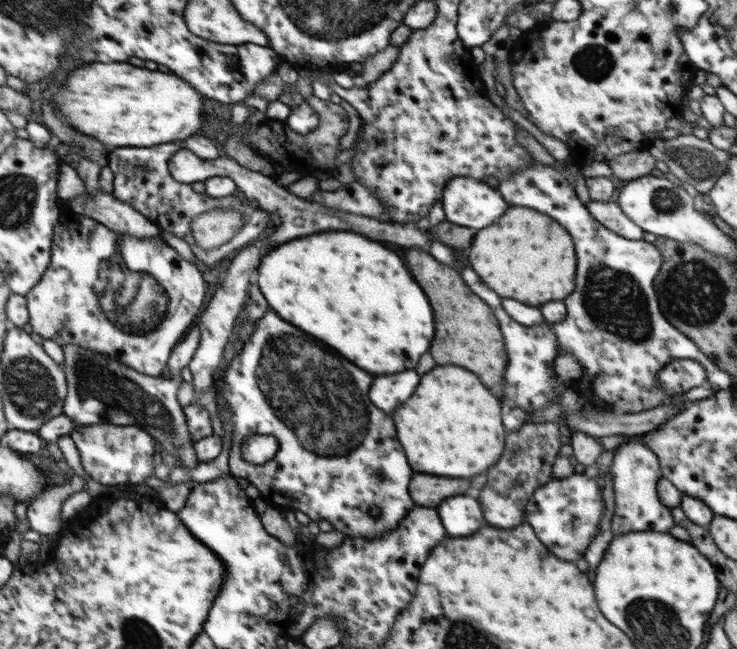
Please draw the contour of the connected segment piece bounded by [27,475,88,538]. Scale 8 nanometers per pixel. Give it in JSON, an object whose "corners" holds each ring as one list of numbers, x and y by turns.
{"corners":[[74,475,71,482,66,485,46,488,28,505,27,519,30,523,30,529,41,535,51,535,57,538,64,526,60,523,62,503,70,497,70,494,82,489,87,490,87,488,88,484,84,482,84,478,78,475]]}

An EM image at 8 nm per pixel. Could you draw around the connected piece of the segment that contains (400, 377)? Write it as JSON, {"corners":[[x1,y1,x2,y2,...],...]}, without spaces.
{"corners":[[406,370,396,376,376,376,370,386,370,400,378,404,378,408,392,412,414,392,418,380,420,376,414,370]]}

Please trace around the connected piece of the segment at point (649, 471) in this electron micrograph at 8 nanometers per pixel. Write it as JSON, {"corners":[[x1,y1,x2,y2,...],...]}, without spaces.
{"corners":[[628,435,628,439,614,449,614,458,610,466,614,490,614,518,612,518,612,532,640,532,640,530,656,530,668,532,674,526,674,518,668,507,659,499,657,488,658,479,662,477,660,460,648,444,644,444,642,435]]}

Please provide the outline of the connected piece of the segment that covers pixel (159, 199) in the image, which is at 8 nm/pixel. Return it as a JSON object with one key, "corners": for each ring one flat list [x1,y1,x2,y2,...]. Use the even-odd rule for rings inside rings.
{"corners":[[158,144,150,148,140,147,116,147,116,150,111,150,107,153,107,167,114,173,113,191,111,192,118,200,124,200,126,204,134,207,140,214,143,214,148,220,158,225,161,230,166,230,178,238,182,238,186,244,192,246,192,252,198,260,202,260,206,266,214,267,216,262,222,262,223,258,228,258,234,250,248,246,255,240,262,237,262,232,266,230,268,222,270,222,270,211,260,208,253,208,248,202,245,203,238,197,232,195,214,198,206,193,196,193,191,185,182,184,169,175,169,160,170,156,178,150,178,144],[139,165,148,165,146,176,138,174,135,169],[218,207,232,207,238,209,246,218,246,223,243,230,240,230,233,238,230,238,226,244,217,249,202,250,190,230,190,221,194,217,216,209]]}

